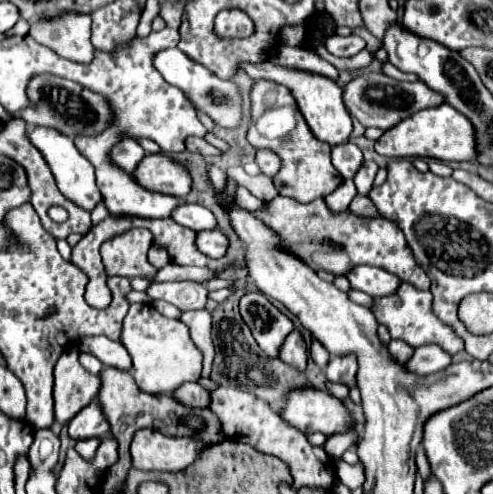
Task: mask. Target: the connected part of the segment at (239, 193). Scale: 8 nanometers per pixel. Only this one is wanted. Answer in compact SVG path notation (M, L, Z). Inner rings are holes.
M237 186L235 190L235 200L239 200L239 206L247 208L247 210L253 210L253 208L261 208L265 202L263 200L257 200L247 188L243 186Z

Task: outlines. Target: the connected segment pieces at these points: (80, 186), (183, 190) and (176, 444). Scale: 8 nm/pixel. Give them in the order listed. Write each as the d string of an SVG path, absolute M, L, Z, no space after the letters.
M35 126L29 134L29 140L31 140L31 144L35 144L35 148L47 160L47 164L49 164L49 168L59 184L59 190L63 192L63 196L67 196L67 200L71 200L73 204L79 204L79 208L83 208L87 212L91 212L103 200L101 192L95 184L95 170L91 168L91 162L75 148L71 138L65 138L63 134L55 132L53 128Z
M163 154L145 156L139 162L139 168L135 168L133 176L135 180L139 180L139 184L151 188L151 192L165 192L167 196L185 198L191 190L187 168Z
M139 430L131 442L131 460L137 470L175 472L187 468L207 444L191 436L173 438L157 430Z

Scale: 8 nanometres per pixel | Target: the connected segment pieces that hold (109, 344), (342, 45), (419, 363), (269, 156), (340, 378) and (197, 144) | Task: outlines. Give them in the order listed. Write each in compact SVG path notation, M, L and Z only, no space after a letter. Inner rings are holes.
M85 336L81 340L81 352L89 352L99 358L105 366L113 366L119 370L131 368L131 356L127 354L121 342L115 342L107 336Z
M333 34L331 38L327 38L325 48L337 58L351 58L365 48L365 40L359 38L359 36L353 36L353 34L347 36L347 38L343 38L339 34Z
M427 344L427 346L419 346L413 354L413 358L407 362L407 368L427 376L433 374L437 370L443 370L451 364L453 356L447 356L447 352L443 352L443 348L437 348L437 344Z
M257 150L255 164L259 166L261 174L265 174L269 178L273 178L279 172L279 156L273 154L271 150Z
M353 356L347 358L331 358L327 368L327 380L329 382L337 382L337 384L345 384L349 388L355 388L355 372L357 372L357 362Z
M187 138L185 146L189 152L201 154L201 156L223 156L223 152L217 150L215 146L211 146L205 138Z

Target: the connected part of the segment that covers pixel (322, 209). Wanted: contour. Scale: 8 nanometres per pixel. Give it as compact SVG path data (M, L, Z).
M283 196L273 198L261 210L253 210L253 216L259 216L259 220L263 220L263 224L267 224L267 228L271 228L279 236L279 240L283 240L283 248L287 248L287 252L303 256L309 268L325 270L333 276L347 276L351 268L367 264L393 272L403 282L409 282L415 288L431 288L431 280L425 276L423 268L417 266L403 232L391 220L363 218L355 216L351 210L333 212L323 198L309 204L299 204L293 198Z

